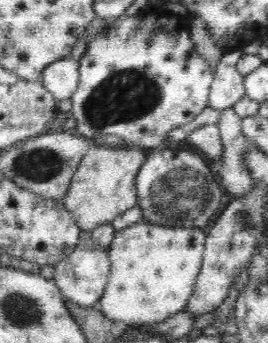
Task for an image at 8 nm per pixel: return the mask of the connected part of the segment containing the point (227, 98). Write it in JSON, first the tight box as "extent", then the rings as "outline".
{"extent":[208,49,246,111],"outline":[[[228,49],[216,66],[214,81],[208,96],[208,105],[219,111],[232,108],[239,99],[246,95],[244,76],[236,68],[241,59],[241,49]]]}

